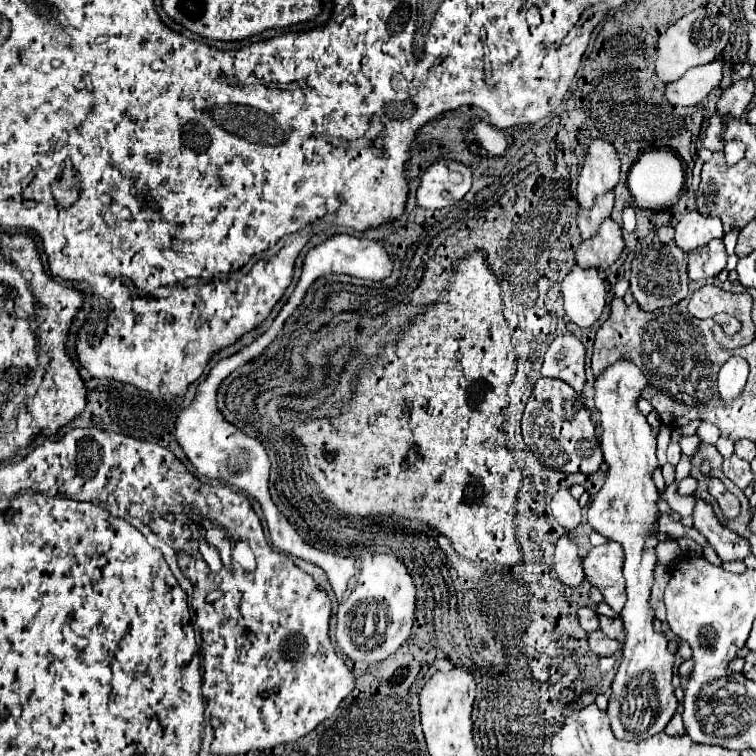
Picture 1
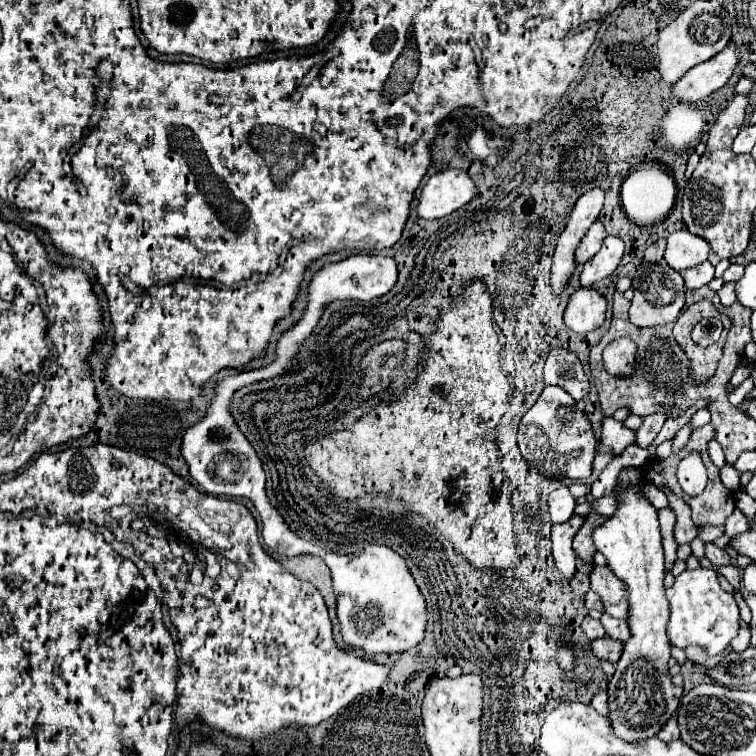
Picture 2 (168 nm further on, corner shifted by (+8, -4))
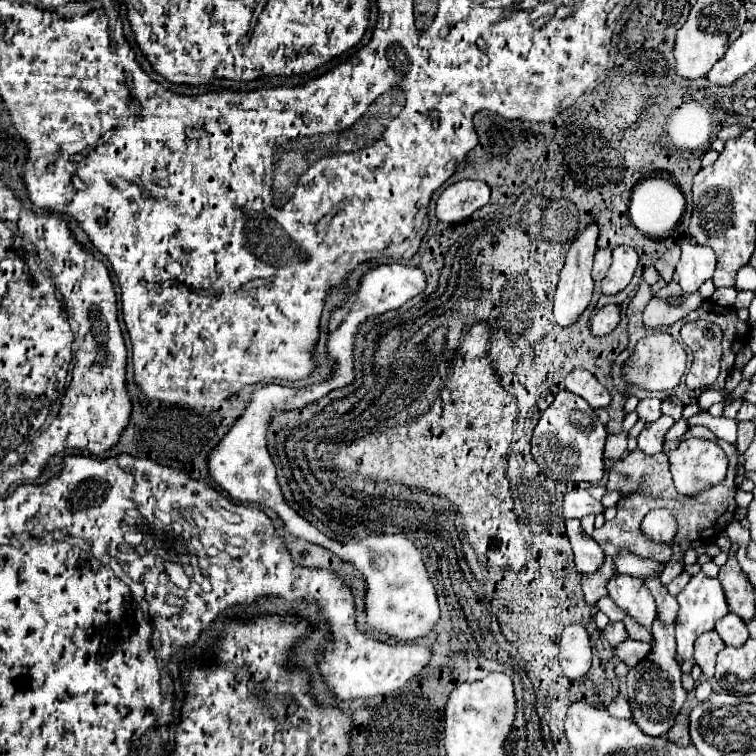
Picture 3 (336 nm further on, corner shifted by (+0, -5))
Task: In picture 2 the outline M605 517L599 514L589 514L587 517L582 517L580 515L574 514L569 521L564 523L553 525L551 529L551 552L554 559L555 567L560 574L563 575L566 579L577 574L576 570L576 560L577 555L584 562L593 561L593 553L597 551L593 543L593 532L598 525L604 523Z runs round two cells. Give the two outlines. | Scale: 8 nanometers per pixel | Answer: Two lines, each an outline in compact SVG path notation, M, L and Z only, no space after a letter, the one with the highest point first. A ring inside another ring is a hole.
M574 514L569 521L553 525L551 529L551 552L555 567L566 579L577 574L577 553L573 549L573 537L584 524L584 517Z
M589 514L584 518L584 524L580 526L580 530L576 532L576 536L573 537L573 549L575 553L584 562L593 561L593 553L597 551L593 543L593 532L598 525L604 523L605 517L599 514Z

